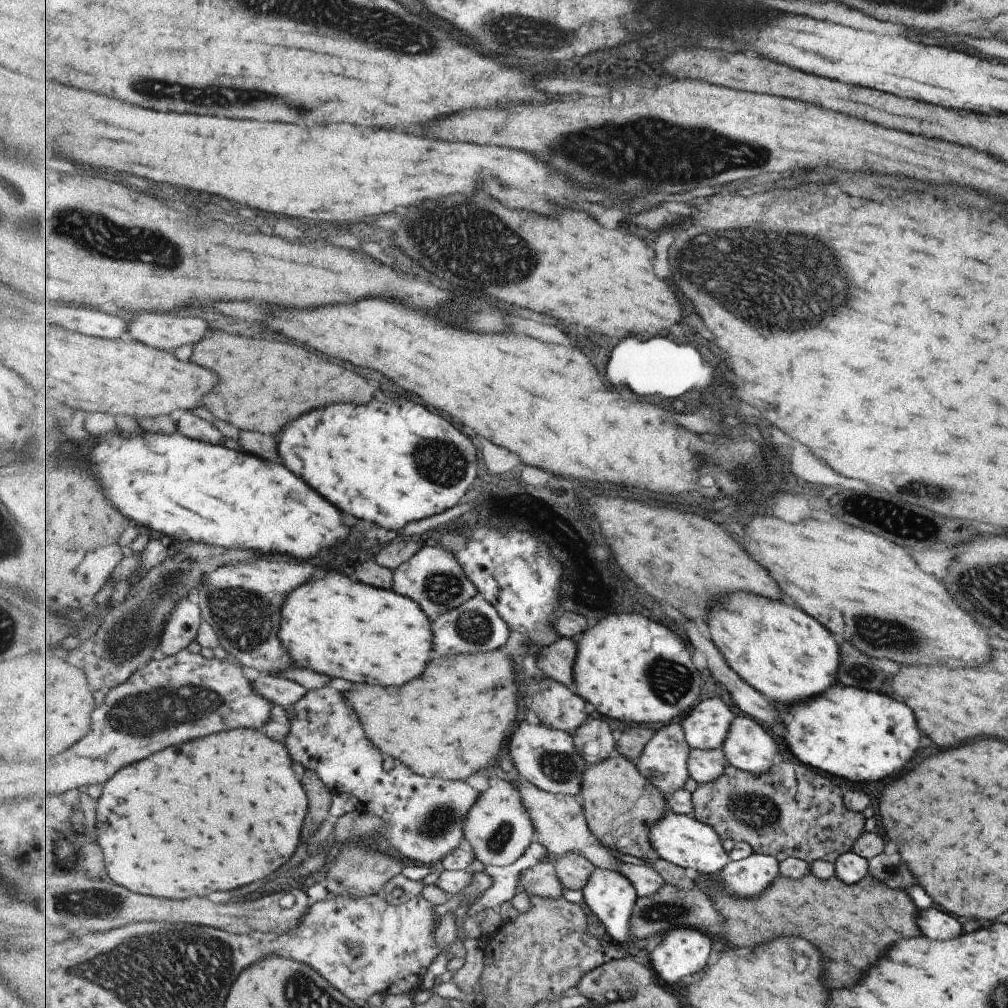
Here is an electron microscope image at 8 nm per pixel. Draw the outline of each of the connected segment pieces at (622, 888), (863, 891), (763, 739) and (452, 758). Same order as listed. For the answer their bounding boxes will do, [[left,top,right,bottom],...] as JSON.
[[582,868,640,942],[709,872,921,990],[723,715,788,774],[341,648,519,778]]

